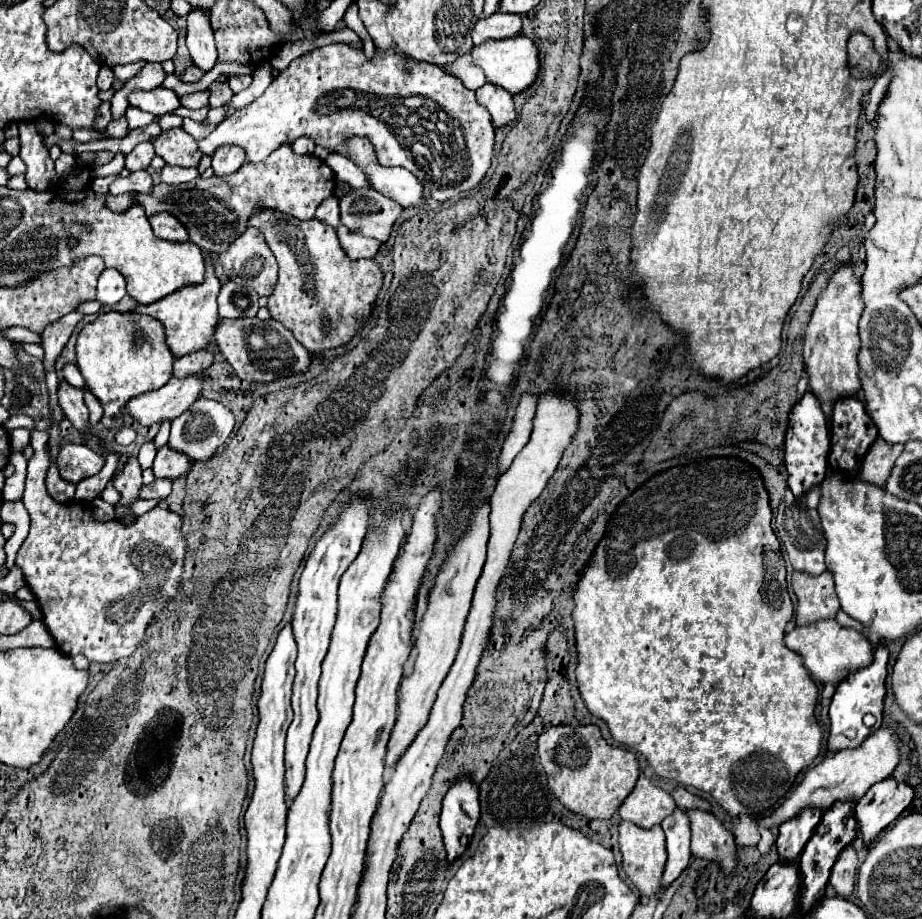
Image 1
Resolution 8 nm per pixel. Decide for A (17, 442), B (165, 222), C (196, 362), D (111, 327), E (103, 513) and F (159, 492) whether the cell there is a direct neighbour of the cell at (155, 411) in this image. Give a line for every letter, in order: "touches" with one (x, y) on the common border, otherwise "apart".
A: apart
B: apart
C: touches (187, 377)
D: touches (144, 392)
E: apart
F: apart

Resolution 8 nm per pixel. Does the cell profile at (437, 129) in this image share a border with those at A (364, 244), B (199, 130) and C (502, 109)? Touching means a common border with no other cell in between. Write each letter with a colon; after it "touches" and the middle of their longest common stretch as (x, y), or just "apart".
A: apart
B: touches (207, 135)
C: touches (485, 108)

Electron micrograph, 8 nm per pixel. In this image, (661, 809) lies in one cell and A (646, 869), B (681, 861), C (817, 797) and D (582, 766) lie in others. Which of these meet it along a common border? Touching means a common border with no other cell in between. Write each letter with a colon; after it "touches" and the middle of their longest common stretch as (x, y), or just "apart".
A: touches (639, 825)
B: touches (667, 815)
C: apart
D: touches (628, 794)

